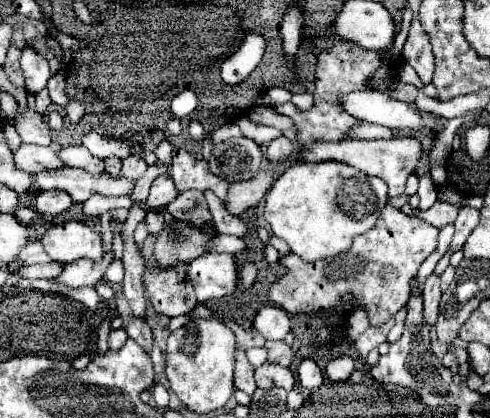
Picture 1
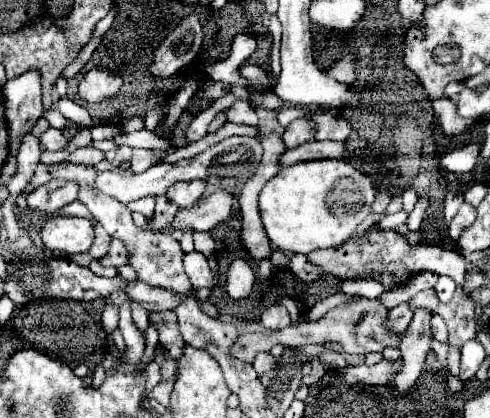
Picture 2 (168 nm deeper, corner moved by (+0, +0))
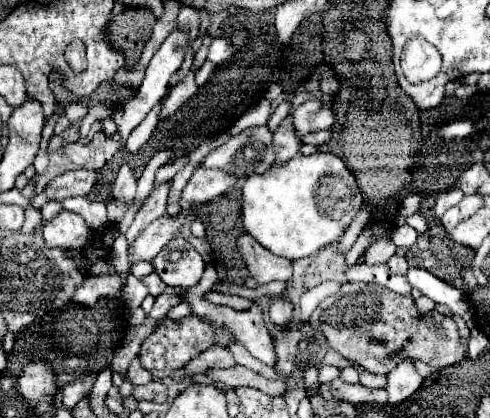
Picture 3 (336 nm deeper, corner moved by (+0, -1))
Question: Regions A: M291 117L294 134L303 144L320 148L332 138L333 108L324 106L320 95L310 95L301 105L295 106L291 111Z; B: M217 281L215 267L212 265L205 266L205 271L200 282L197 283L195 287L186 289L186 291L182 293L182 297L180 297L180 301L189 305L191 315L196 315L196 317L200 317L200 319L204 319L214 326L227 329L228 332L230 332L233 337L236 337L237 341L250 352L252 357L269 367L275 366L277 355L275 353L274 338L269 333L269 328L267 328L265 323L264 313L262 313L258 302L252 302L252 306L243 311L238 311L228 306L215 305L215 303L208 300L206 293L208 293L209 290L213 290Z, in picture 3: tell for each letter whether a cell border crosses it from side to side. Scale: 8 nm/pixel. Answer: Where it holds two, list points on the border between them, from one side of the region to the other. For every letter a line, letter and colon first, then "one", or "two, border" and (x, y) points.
A: two, border (330, 128), (309, 133), (302, 141)
B: one

